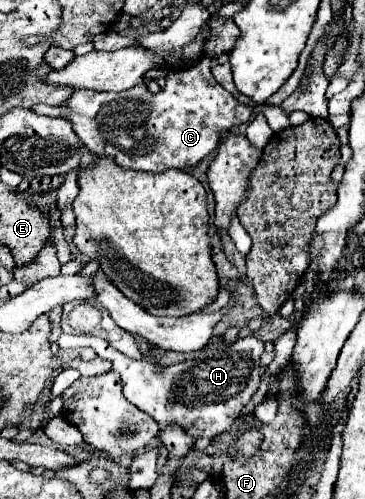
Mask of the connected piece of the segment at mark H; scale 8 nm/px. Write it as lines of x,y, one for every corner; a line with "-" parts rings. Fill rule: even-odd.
62,334
58,344
60,348
92,346
98,356
106,360
110,358
112,370
122,376
124,396
128,402
150,414
158,422
160,430
180,426
192,438
212,438
228,432
260,386
260,356
264,352
264,344
254,336
238,338
228,346
204,348
196,358
166,368
156,368
148,358
134,360
124,356
120,350
96,336

